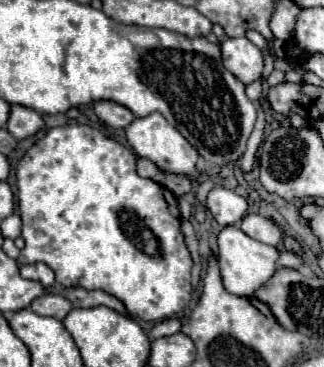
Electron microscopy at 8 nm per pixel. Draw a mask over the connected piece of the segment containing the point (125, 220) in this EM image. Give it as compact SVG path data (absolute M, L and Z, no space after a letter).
M69 124L69 126L53 128L37 144L33 144L33 148L21 158L19 168L17 168L17 188L19 188L19 212L21 212L22 220L21 236L25 238L25 248L21 250L21 254L17 258L19 264L45 262L55 272L55 278L63 288L81 286L81 288L89 288L89 290L103 290L103 292L119 298L127 306L127 310L133 318L157 322L157 320L171 318L171 316L185 310L185 306L191 300L193 260L191 260L191 254L189 254L189 250L183 242L181 230L179 230L181 216L179 216L179 210L177 210L177 200L165 186L157 184L155 180L137 176L137 172L135 172L135 154L129 148L121 146L113 138L103 136L97 128L91 128L91 126Z

